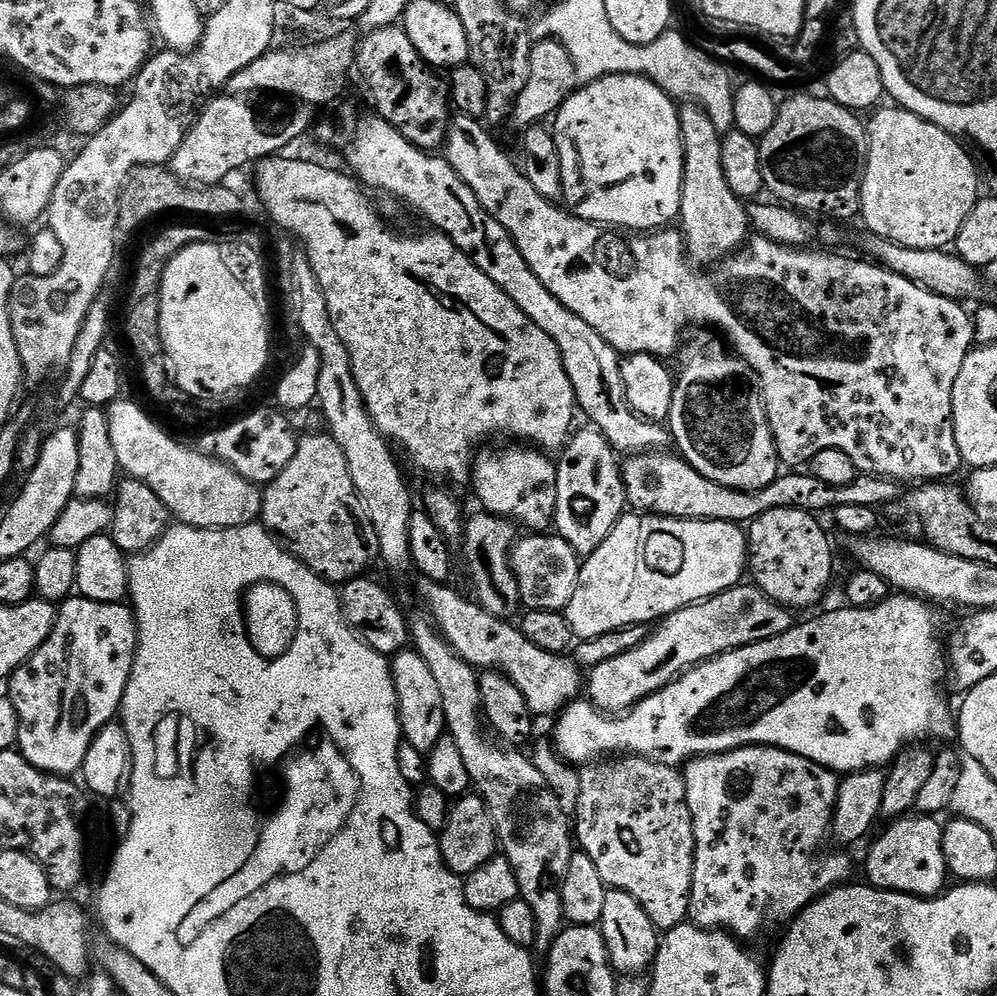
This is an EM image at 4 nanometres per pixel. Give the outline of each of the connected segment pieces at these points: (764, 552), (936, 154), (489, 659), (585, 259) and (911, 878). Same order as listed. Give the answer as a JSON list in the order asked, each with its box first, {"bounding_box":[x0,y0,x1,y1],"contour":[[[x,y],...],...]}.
[{"bounding_box":[747,508,832,608],"contour":[[[783,508],[762,514],[751,521],[747,529],[751,579],[757,588],[783,608],[814,607],[832,580],[832,544],[816,520],[819,519],[813,513]]]},{"bounding_box":[860,106,981,250],"contour":[[[899,106],[891,107],[881,107],[879,110],[873,111],[871,113],[871,116],[873,115],[872,121],[869,119],[866,124],[868,130],[868,161],[866,162],[866,170],[864,171],[862,194],[860,195],[860,216],[862,217],[862,221],[864,220],[865,226],[869,228],[867,231],[873,236],[880,236],[884,240],[889,240],[890,242],[901,244],[914,250],[947,249],[949,246],[955,245],[958,234],[966,222],[966,218],[974,210],[976,201],[981,199],[980,172],[976,169],[976,164],[972,161],[971,154],[963,148],[965,145],[957,137],[950,135],[949,132],[942,130],[936,124],[931,124],[929,120],[923,120],[918,114],[907,112],[905,108]]]},{"bounding_box":[420,582,582,717],"contour":[[[431,582],[421,585],[420,596],[428,607],[427,615],[440,629],[441,636],[453,651],[477,670],[503,672],[522,692],[522,698],[526,698],[526,706],[532,711],[533,717],[555,717],[581,695],[582,672],[575,659],[564,654],[538,650],[538,646],[526,642],[515,623],[498,619],[467,595],[459,596],[449,586]]]},{"bounding_box":[442,114,974,482],"contour":[[[459,114],[451,117],[448,125],[448,138],[444,141],[442,155],[453,170],[474,190],[474,198],[482,202],[485,210],[495,218],[501,226],[514,238],[522,258],[538,274],[542,286],[566,306],[566,310],[574,310],[582,322],[594,326],[615,352],[624,356],[634,354],[650,354],[661,358],[669,358],[676,352],[680,344],[680,335],[684,332],[684,324],[717,324],[724,331],[724,336],[733,344],[735,355],[744,360],[756,372],[760,380],[760,393],[764,395],[766,414],[770,422],[770,430],[774,434],[776,454],[784,466],[807,465],[822,450],[842,450],[850,462],[854,462],[857,473],[866,476],[884,476],[887,480],[905,482],[944,482],[962,468],[958,442],[954,438],[954,418],[952,403],[954,402],[954,382],[958,382],[958,370],[962,370],[962,362],[966,362],[969,352],[974,347],[972,335],[972,312],[961,301],[939,296],[916,284],[912,280],[894,274],[890,269],[879,263],[866,264],[860,260],[846,260],[842,256],[827,256],[824,252],[804,252],[803,247],[779,244],[776,240],[759,234],[753,235],[739,252],[727,257],[719,266],[711,270],[701,270],[690,263],[686,255],[683,235],[673,230],[653,230],[647,234],[631,234],[632,236],[615,236],[612,232],[604,232],[592,240],[593,221],[580,220],[571,211],[557,206],[549,200],[544,200],[530,182],[526,182],[523,171],[511,160],[502,149],[496,145],[496,140],[487,132],[489,129],[474,116]]]},{"bounding_box":[864,814,950,896],"contour":[[[909,814],[891,821],[887,827],[868,852],[868,861],[864,864],[867,883],[885,892],[904,892],[908,896],[941,895],[950,880],[944,853],[944,824],[935,816]]]}]

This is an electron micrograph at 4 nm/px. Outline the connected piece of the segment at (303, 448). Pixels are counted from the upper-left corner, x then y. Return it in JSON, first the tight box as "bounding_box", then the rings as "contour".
{"bounding_box":[260,431,380,586],"contour":[[[323,431],[313,436],[301,435],[296,441],[294,458],[263,489],[264,505],[260,520],[265,528],[283,544],[285,552],[298,558],[311,572],[318,574],[333,586],[342,586],[347,580],[356,580],[365,575],[372,563],[380,560],[378,534],[358,502],[354,482],[350,478],[350,466],[346,466],[346,454],[334,438]]]}

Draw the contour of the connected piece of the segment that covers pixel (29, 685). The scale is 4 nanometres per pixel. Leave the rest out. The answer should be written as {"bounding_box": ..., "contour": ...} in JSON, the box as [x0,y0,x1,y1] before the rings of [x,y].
{"bounding_box":[6,594,136,777],"contour":[[[79,594],[63,601],[46,642],[42,642],[28,661],[12,673],[6,684],[7,699],[12,700],[14,710],[18,710],[20,753],[39,772],[67,777],[79,773],[84,766],[86,750],[90,750],[90,742],[94,742],[98,730],[117,719],[135,657],[136,613],[127,603],[103,604]]]}

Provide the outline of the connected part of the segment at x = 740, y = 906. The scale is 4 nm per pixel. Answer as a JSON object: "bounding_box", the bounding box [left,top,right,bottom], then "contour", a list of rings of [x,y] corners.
{"bounding_box":[682,746,853,942],"contour":[[[749,746],[736,748],[733,752],[723,752],[717,756],[701,756],[682,768],[684,784],[688,787],[688,809],[692,815],[694,826],[694,842],[696,843],[696,861],[694,862],[694,882],[690,894],[690,910],[688,920],[698,928],[727,932],[741,941],[748,942],[751,936],[756,936],[764,928],[767,920],[784,920],[791,922],[800,915],[800,911],[813,904],[819,896],[829,892],[831,888],[847,885],[853,879],[852,860],[848,856],[820,857],[816,851],[824,839],[829,839],[832,826],[832,815],[836,813],[836,799],[840,789],[841,777],[831,768],[823,768],[805,756],[786,752],[783,748],[771,746]]]}

